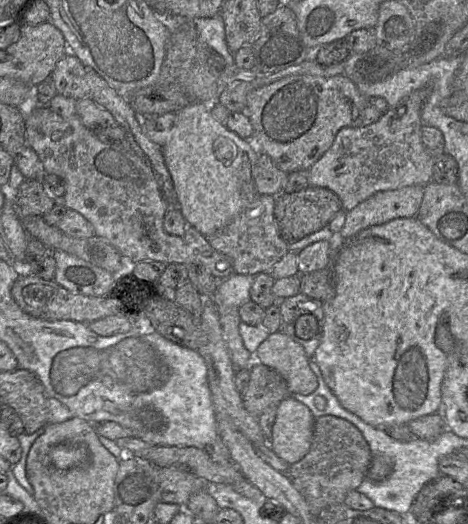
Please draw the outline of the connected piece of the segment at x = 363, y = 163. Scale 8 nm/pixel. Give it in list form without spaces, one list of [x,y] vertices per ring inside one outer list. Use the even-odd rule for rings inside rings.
[[[430,86],[423,87],[421,89],[415,90],[405,96],[396,106],[390,107],[387,112],[385,112],[380,119],[372,123],[371,125],[364,126],[364,127],[345,127],[339,130],[336,134],[334,142],[332,146],[324,153],[324,155],[312,165],[309,169],[309,178],[308,184],[312,187],[324,187],[331,191],[333,191],[341,200],[342,209],[346,212],[352,210],[356,207],[359,203],[363,202],[364,200],[368,199],[372,195],[380,191],[387,191],[387,190],[395,190],[400,189],[407,186],[426,186],[430,181],[432,181],[432,172],[433,172],[433,165],[434,165],[434,157],[432,157],[427,151],[425,146],[423,145],[421,139],[421,128],[423,126],[423,122],[421,119],[421,109],[423,104],[426,102],[430,95]]]

